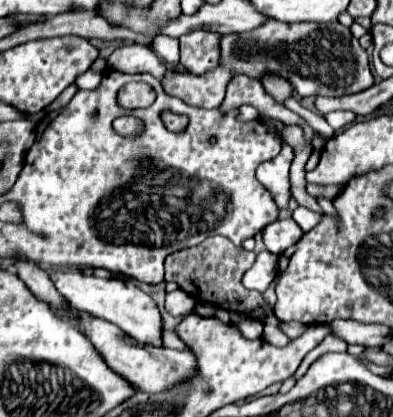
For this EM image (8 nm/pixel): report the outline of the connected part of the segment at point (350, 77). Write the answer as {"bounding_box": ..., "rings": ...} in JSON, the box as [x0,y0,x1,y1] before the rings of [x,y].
{"bounding_box":[162,21,374,109],"rings":[[[266,21],[266,25],[262,23],[254,31],[222,35],[220,51],[220,65],[204,75],[194,75],[182,67],[176,67],[170,75],[164,75],[162,87],[166,95],[178,97],[194,107],[214,109],[220,107],[222,93],[236,75],[248,75],[252,79],[260,79],[262,75],[276,75],[290,81],[292,89],[302,97],[350,95],[360,93],[374,83],[368,53],[360,47],[358,39],[352,37],[350,29],[340,23],[330,23],[322,29],[316,23],[286,25],[280,21]]]}

